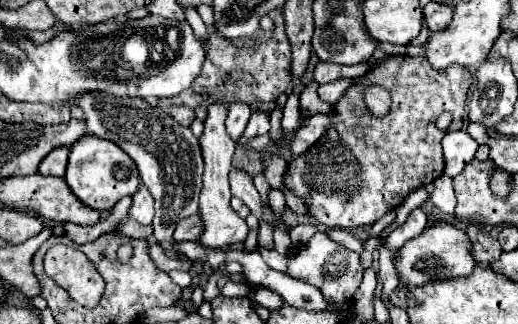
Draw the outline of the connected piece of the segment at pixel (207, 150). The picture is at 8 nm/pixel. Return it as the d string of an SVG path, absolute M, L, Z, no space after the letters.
M216 104L216 106L208 106L208 118L204 122L204 134L200 136L200 146L202 146L202 156L206 162L206 170L204 170L204 186L200 192L200 218L204 224L204 232L198 238L200 246L206 248L222 248L224 244L236 244L236 242L244 242L248 236L248 224L232 210L230 206L230 186L228 186L228 170L232 166L232 154L236 148L236 142L228 136L226 128L224 128L224 120L226 120L226 108Z

